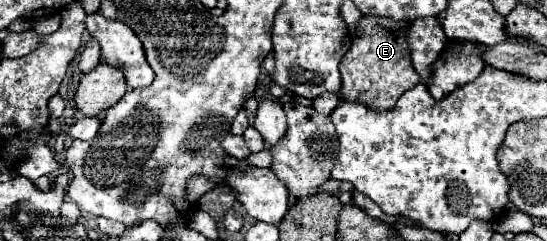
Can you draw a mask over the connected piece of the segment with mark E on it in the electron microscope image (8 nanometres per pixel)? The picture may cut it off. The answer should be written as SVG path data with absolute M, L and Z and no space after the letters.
M363 16L359 36L353 38L349 52L341 60L341 98L357 100L373 108L375 112L387 112L403 92L419 82L419 74L415 72L409 46L405 38L405 30L409 28L407 22L395 22L391 18L377 18L377 16Z

